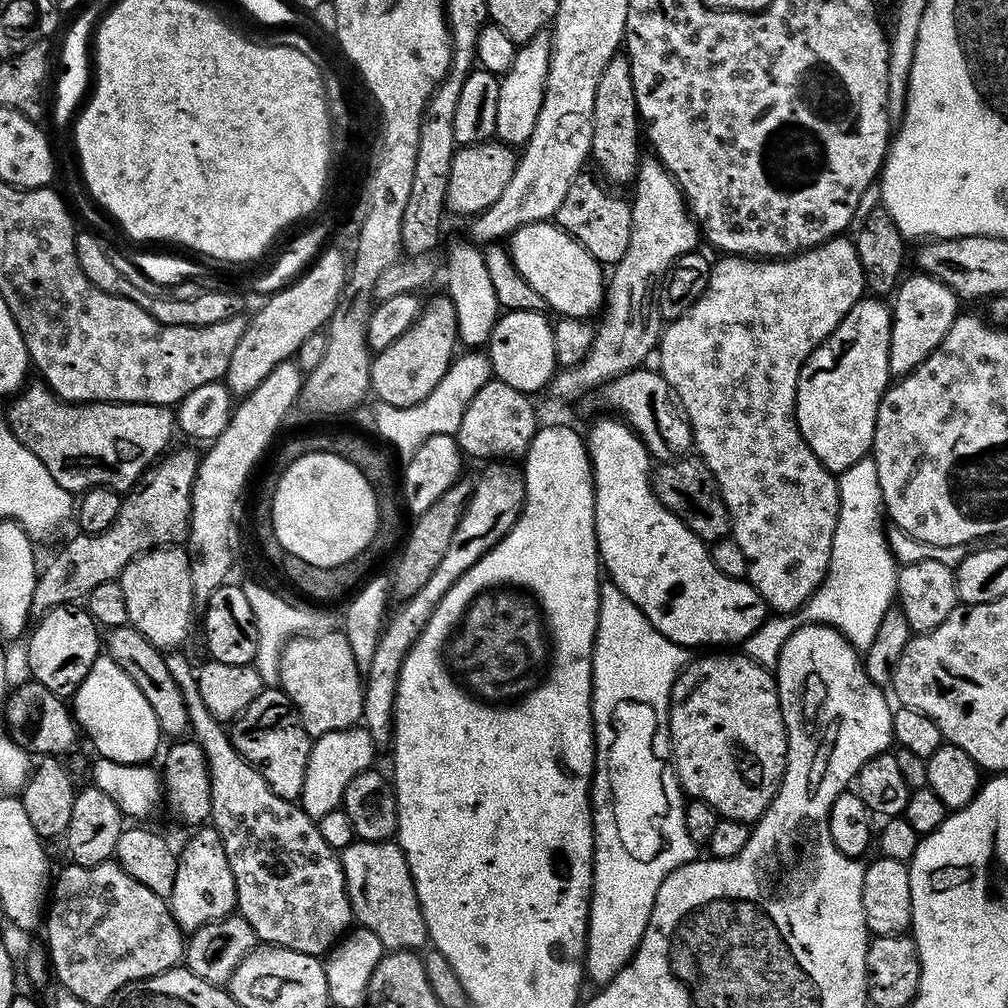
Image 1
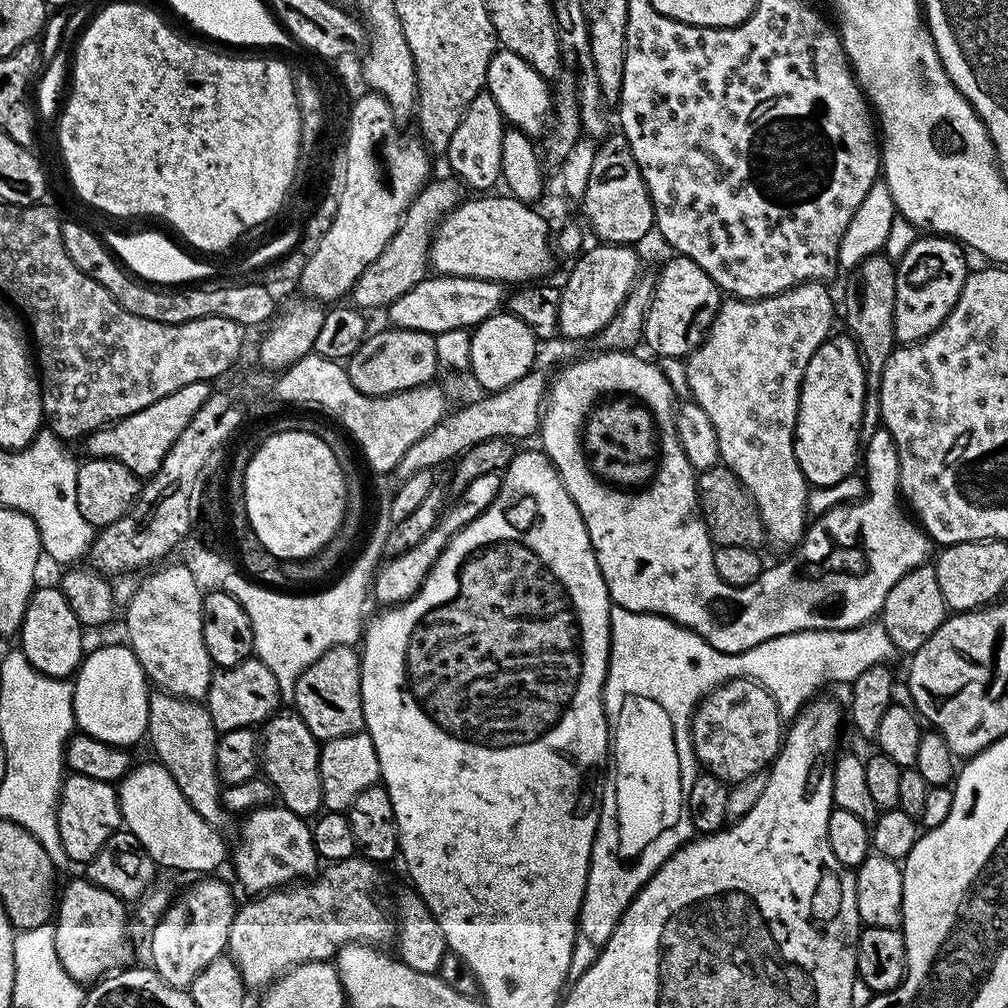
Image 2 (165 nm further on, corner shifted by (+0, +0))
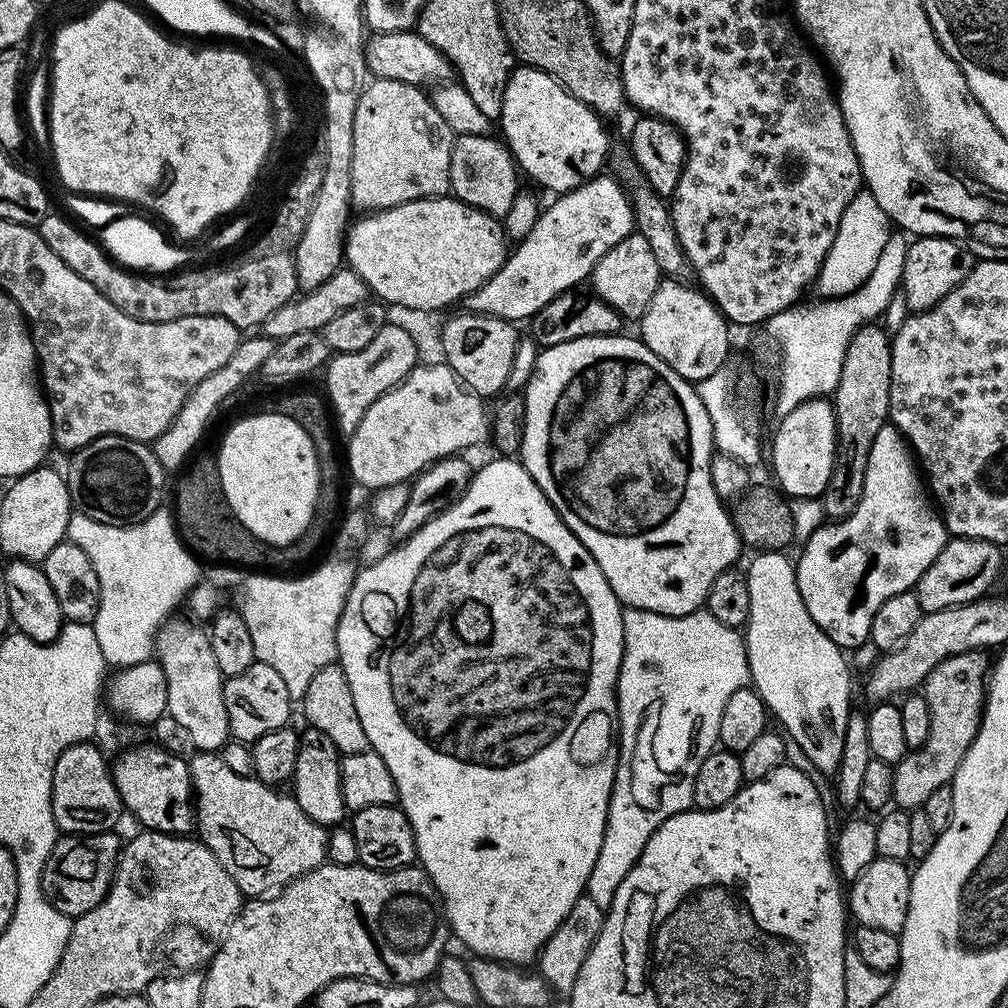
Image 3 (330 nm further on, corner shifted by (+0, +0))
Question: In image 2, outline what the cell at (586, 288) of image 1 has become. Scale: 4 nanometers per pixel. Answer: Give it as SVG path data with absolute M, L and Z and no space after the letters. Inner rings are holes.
M480 194L471 200L465 199L459 206L449 212L436 229L430 245L430 264L441 276L465 276L479 280L495 280L505 286L520 286L525 282L536 282L552 268L552 252L554 244L548 240L549 221L540 216L539 211L531 203L516 200L509 194Z

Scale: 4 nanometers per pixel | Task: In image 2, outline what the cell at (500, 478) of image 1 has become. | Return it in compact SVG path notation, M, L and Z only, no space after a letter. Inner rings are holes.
M498 472L482 474L482 478L474 478L474 482L470 482L470 486L466 486L466 490L458 493L455 497L456 501L453 499L440 513L436 525L430 530L430 534L426 534L426 538L422 538L422 542L418 542L418 546L410 546L410 550L385 559L381 563L370 589L374 600L377 600L380 606L395 606L409 600L422 586L424 579L428 577L429 570L434 566L438 554L442 554L442 550L448 545L448 540L454 538L454 534L458 534L458 530L462 530L470 522L474 522L474 518L478 518L494 502L500 489L501 479L501 473Z

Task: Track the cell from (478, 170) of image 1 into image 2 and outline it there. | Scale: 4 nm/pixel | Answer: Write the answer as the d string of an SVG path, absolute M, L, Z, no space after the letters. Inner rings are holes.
M455 178L436 179L429 179L423 190L412 199L408 209L404 211L404 221L401 222L394 238L390 238L386 250L382 250L382 254L378 254L378 258L374 258L374 262L370 262L366 270L362 270L350 293L351 303L355 307L361 310L387 309L389 304L402 298L406 290L418 286L418 282L422 282L429 275L432 237L435 236L436 229L440 227L444 217L453 212L466 196L461 181Z

